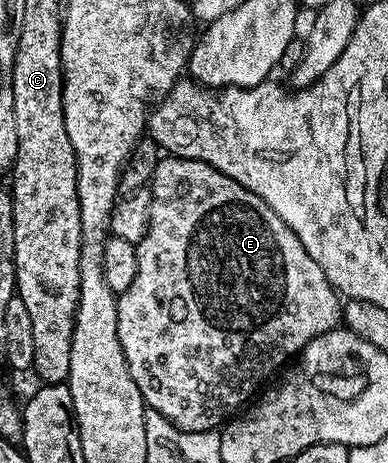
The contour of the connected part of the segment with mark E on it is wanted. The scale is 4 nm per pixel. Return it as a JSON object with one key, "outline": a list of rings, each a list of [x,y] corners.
{"outline":[[[161,157],[157,167],[154,168],[150,189],[152,203],[148,217],[148,231],[144,234],[144,239],[136,243],[138,272],[134,272],[130,288],[126,288],[126,292],[122,292],[116,299],[118,340],[122,344],[130,376],[134,384],[138,384],[138,392],[142,392],[145,407],[160,412],[166,420],[182,430],[196,433],[215,430],[225,420],[231,419],[245,405],[243,402],[280,365],[283,367],[289,360],[295,359],[304,346],[310,344],[310,340],[341,325],[342,298],[336,287],[330,284],[326,272],[322,272],[322,268],[314,264],[314,256],[310,256],[310,252],[302,248],[302,240],[294,236],[294,232],[284,223],[282,216],[278,216],[278,212],[274,212],[274,208],[270,208],[270,204],[266,204],[257,194],[242,188],[242,184],[218,172],[218,168],[214,168],[210,163],[199,162],[193,158]]]}

